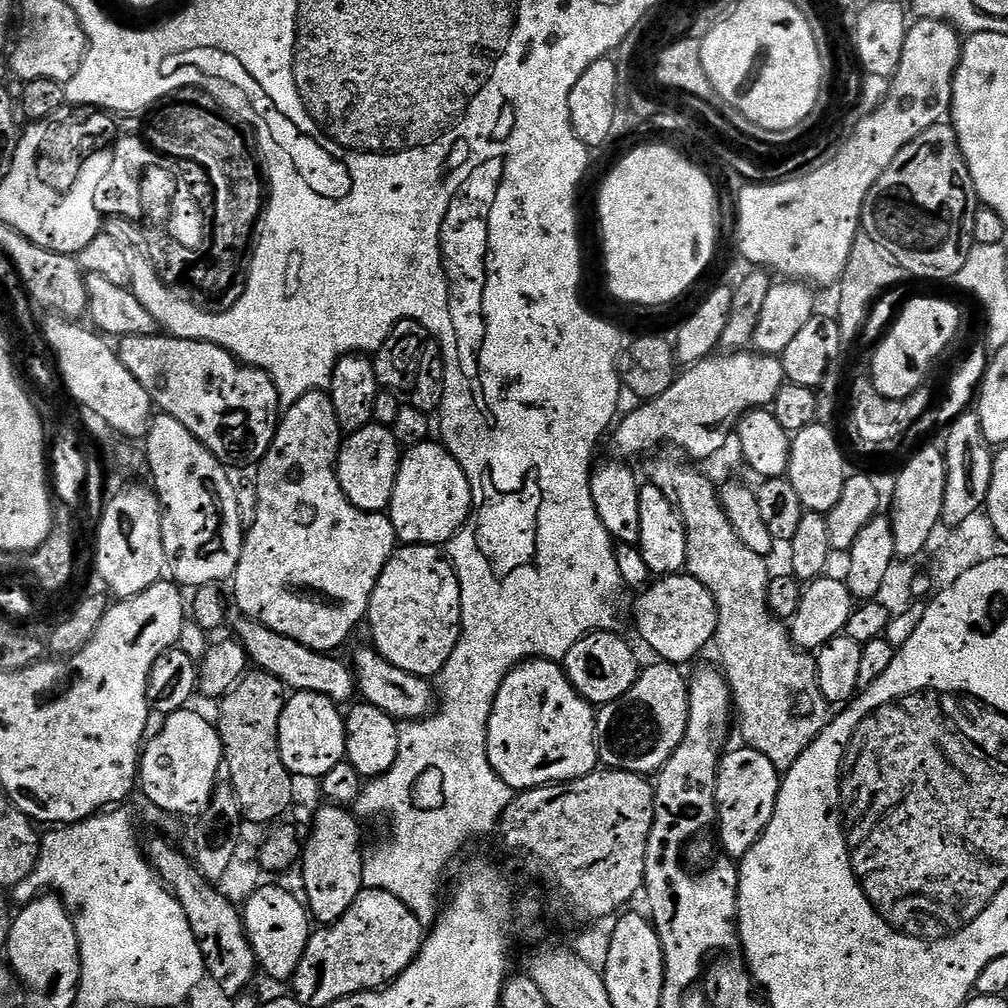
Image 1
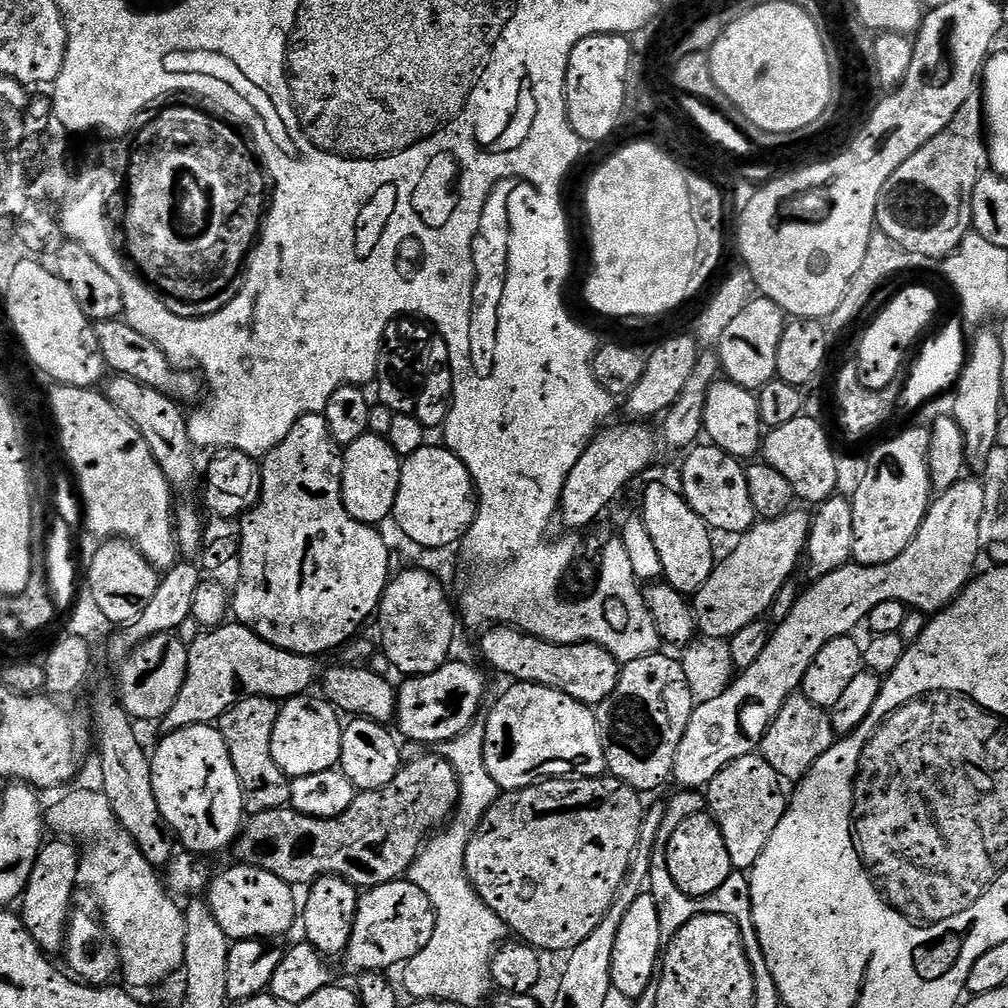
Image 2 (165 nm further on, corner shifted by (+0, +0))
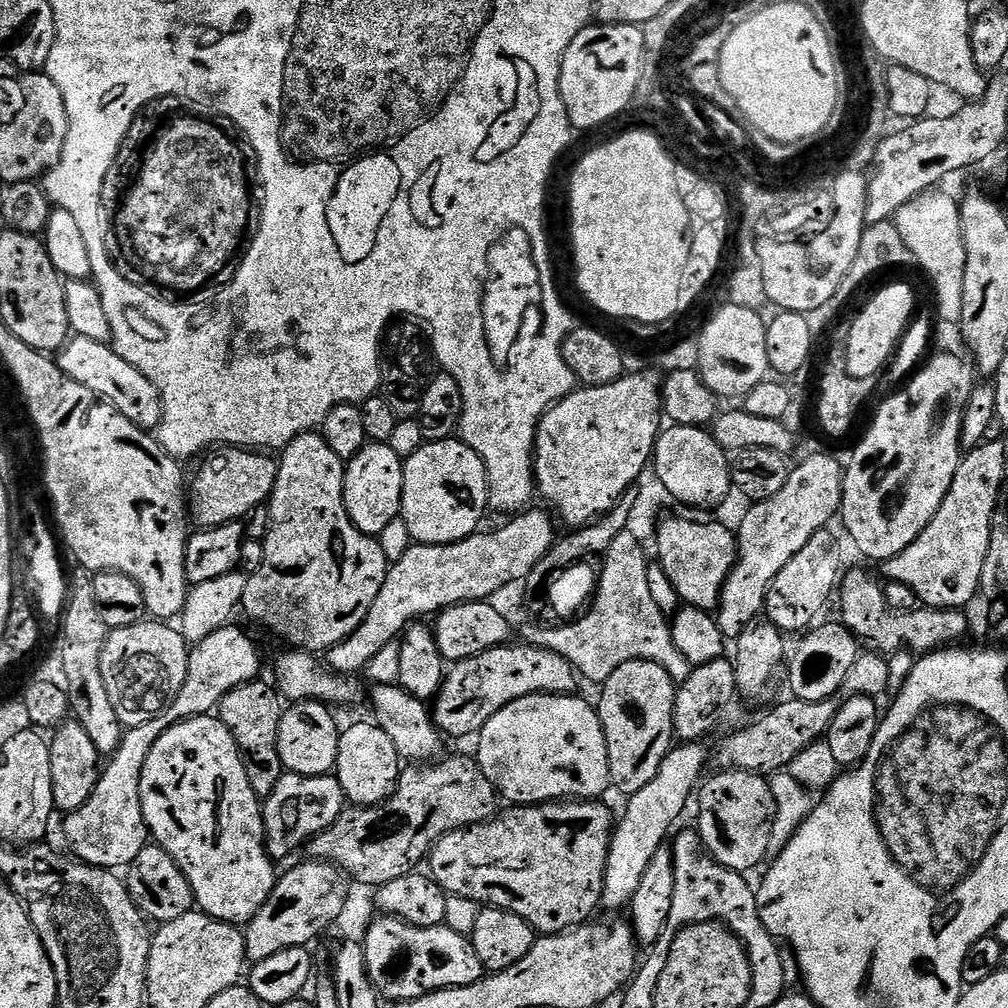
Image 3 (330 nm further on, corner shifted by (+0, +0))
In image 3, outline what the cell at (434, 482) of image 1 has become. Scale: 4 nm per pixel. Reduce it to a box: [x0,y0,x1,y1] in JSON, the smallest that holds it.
[402,439,489,544]

